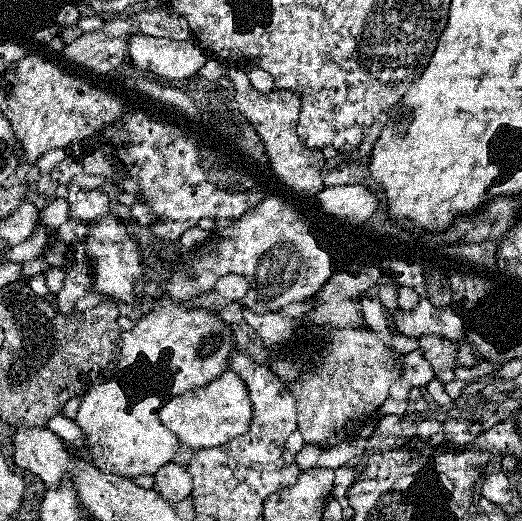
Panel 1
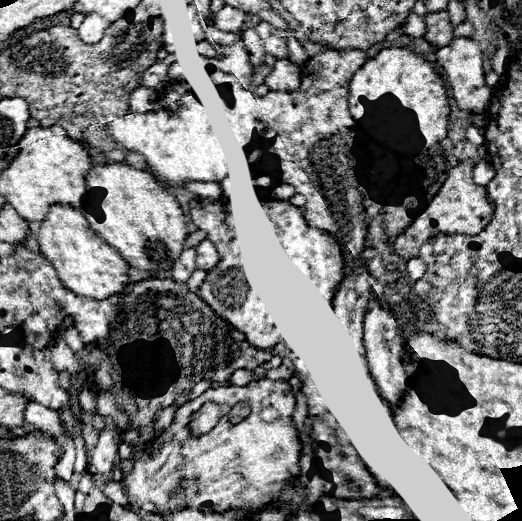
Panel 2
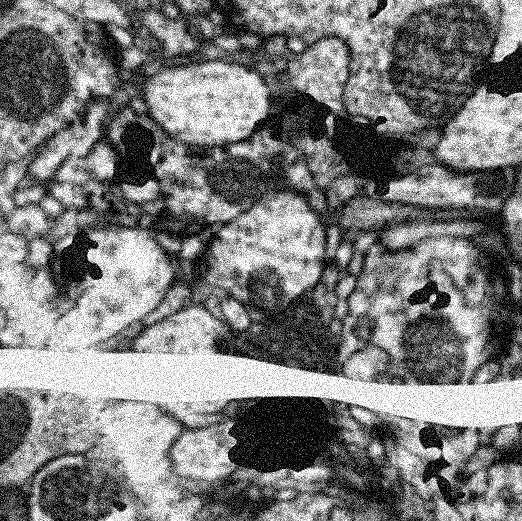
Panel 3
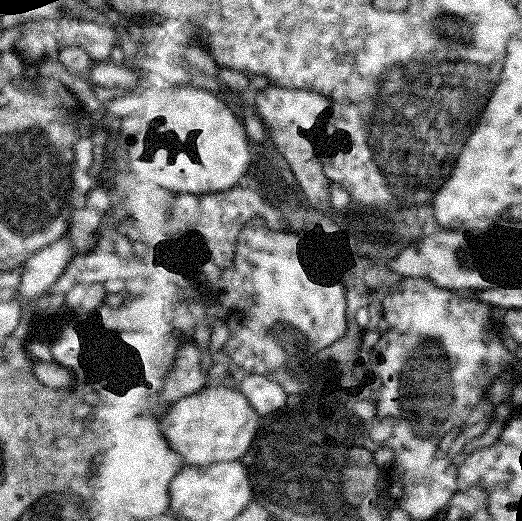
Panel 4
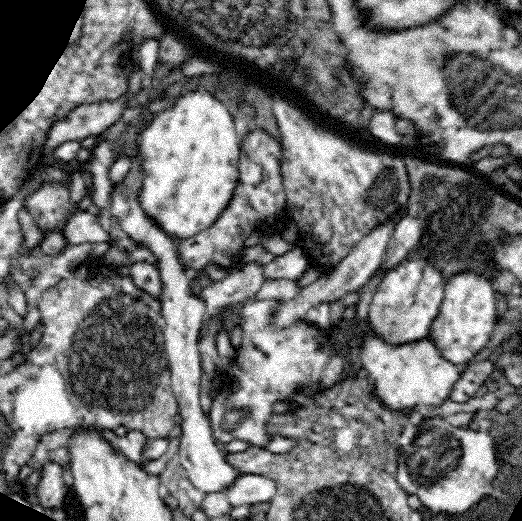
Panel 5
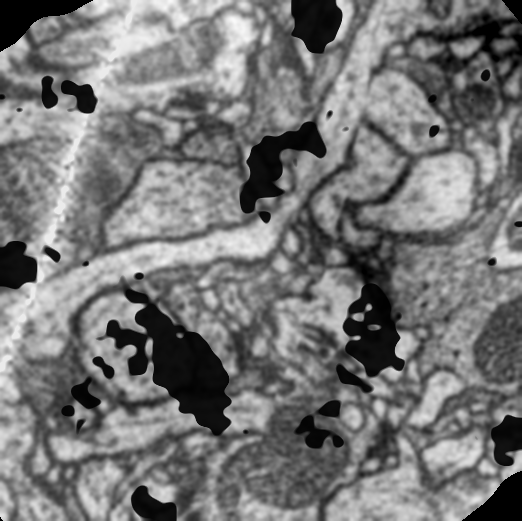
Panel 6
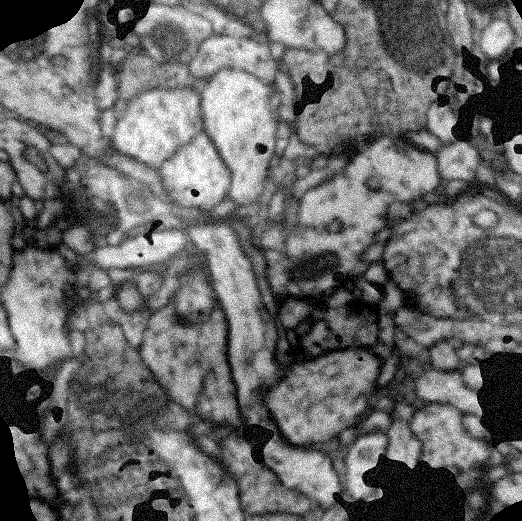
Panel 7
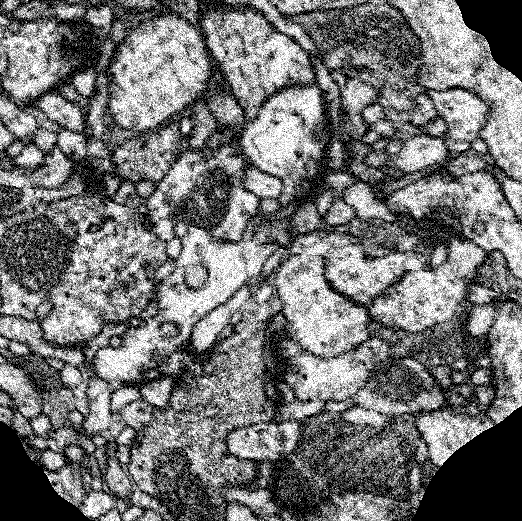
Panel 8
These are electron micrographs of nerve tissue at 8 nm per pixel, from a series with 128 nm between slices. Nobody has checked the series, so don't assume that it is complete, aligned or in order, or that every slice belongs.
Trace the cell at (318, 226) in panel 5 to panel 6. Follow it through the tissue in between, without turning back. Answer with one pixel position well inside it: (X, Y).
(175, 198)

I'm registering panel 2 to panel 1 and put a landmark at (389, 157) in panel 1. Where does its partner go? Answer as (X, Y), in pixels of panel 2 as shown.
(410, 331)

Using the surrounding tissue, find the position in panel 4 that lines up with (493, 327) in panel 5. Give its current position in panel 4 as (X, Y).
(229, 520)

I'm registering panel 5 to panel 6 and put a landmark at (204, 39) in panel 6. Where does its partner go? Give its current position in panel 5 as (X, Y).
(507, 96)

